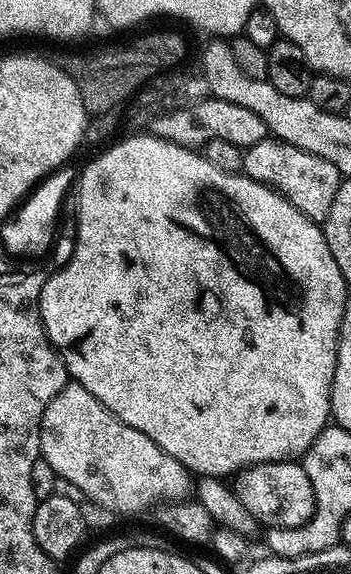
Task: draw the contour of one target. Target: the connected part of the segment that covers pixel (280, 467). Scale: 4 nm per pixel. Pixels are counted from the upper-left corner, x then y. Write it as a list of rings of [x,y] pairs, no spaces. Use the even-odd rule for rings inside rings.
[[[278,460],[264,464],[250,464],[235,473],[233,487],[237,502],[253,514],[253,518],[267,528],[292,528],[309,522],[315,509],[313,486],[305,475],[302,463],[295,460]]]

